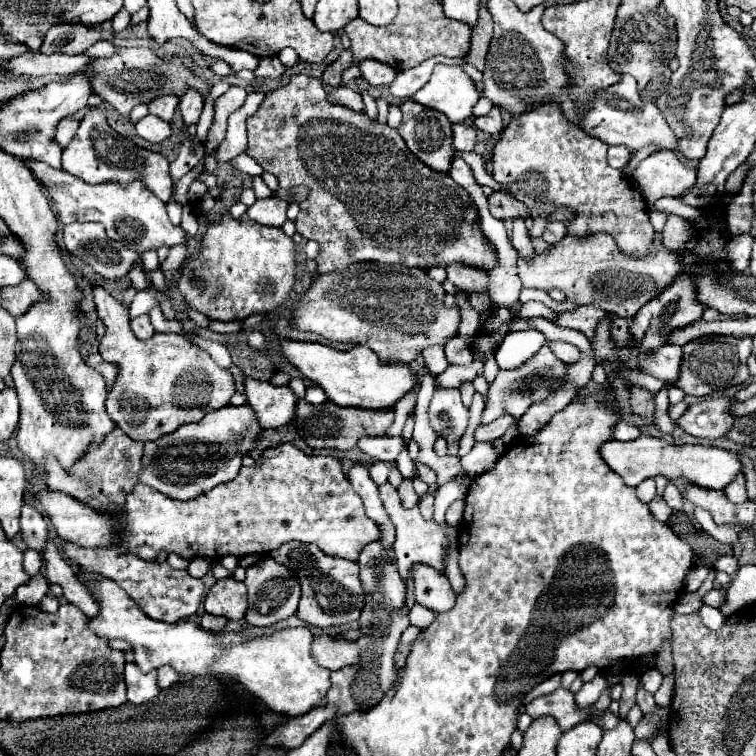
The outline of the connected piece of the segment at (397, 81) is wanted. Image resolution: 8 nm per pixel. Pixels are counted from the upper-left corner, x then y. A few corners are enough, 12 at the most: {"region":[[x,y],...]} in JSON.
{"region":[[432,57],[398,73],[390,83],[393,97],[406,99],[429,80],[436,63],[464,65],[466,59]]}

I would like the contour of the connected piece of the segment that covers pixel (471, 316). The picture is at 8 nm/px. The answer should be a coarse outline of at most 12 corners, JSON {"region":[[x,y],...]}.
{"region":[[474,307],[462,309],[458,331],[480,331]]}

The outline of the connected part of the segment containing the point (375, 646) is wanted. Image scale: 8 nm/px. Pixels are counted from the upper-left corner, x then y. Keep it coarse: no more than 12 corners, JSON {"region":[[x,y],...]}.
{"region":[[394,551],[360,553],[362,667],[332,673],[326,705],[264,745],[294,749],[336,713],[366,711],[396,679],[408,587]]}

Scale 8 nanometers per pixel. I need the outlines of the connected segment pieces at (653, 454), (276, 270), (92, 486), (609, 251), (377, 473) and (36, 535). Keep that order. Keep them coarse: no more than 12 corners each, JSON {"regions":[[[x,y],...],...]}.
{"regions":[[[644,433],[610,439],[600,455],[632,487],[684,477],[724,489],[742,471],[736,455],[674,445]],[[207,219],[186,303],[220,321],[280,307],[296,245],[280,227]],[[120,427],[70,473],[46,461],[50,491],[94,509],[124,507],[142,443]],[[606,233],[574,235],[532,259],[524,287],[562,291],[632,319],[690,253],[624,255]],[[380,461],[369,467],[372,480],[380,486],[388,480],[396,462]],[[32,503],[22,505],[20,533],[38,553],[48,523]]]}

